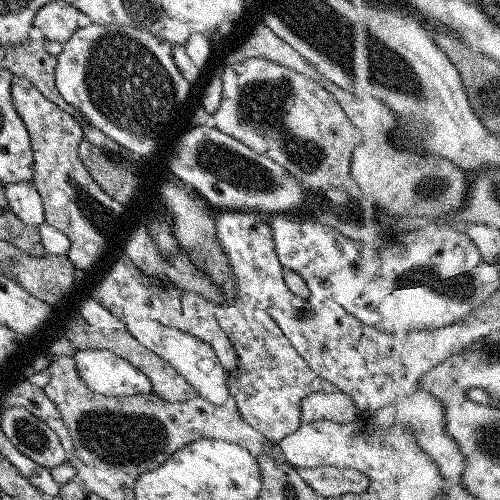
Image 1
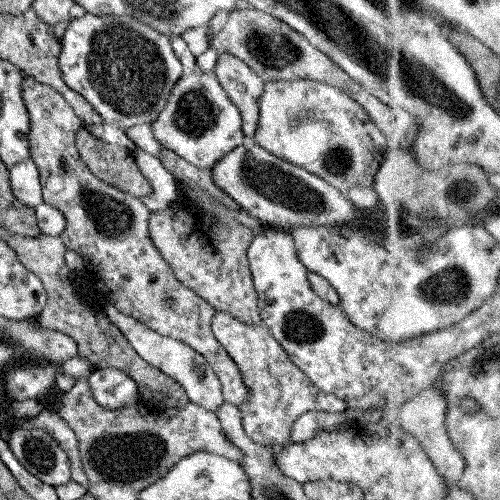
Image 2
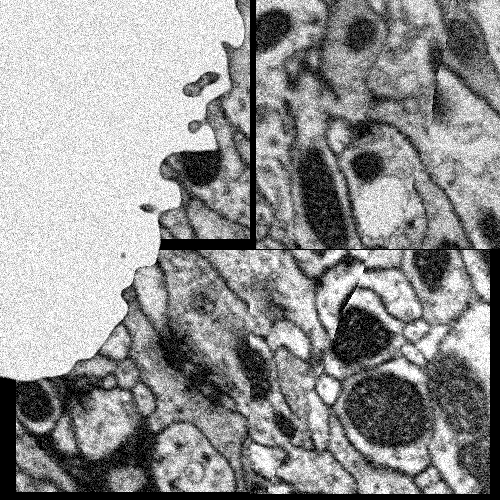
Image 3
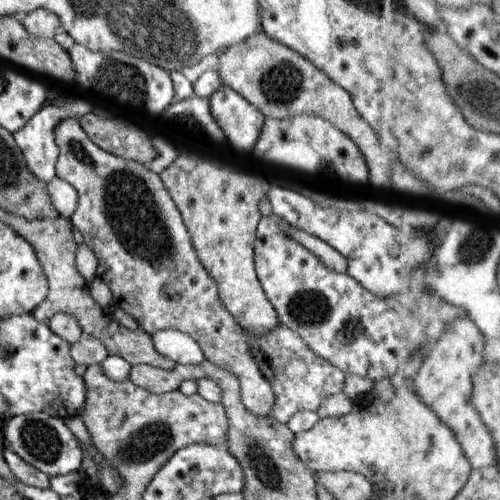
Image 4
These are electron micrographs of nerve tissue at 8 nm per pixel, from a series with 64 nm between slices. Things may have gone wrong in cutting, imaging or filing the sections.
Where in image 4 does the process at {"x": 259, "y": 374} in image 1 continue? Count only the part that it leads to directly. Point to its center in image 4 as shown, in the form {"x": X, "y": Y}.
{"x": 300, "y": 382}

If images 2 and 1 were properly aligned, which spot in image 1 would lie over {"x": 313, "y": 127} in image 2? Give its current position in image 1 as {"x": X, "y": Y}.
{"x": 278, "y": 114}

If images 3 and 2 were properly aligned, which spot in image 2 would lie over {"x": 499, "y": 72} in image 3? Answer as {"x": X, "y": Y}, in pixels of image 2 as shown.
{"x": 482, "y": 41}

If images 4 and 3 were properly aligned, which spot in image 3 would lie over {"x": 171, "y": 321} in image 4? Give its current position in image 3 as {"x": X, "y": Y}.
{"x": 172, "y": 297}

